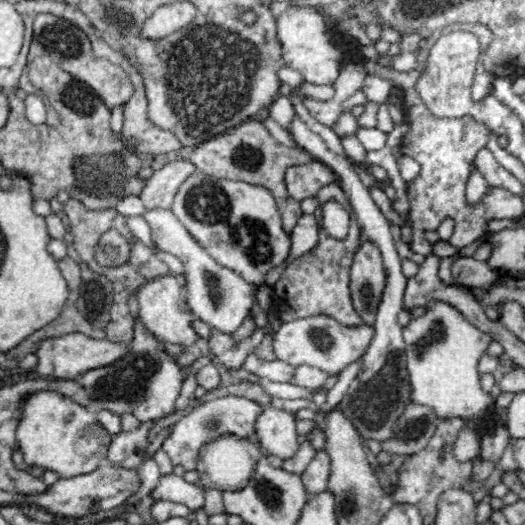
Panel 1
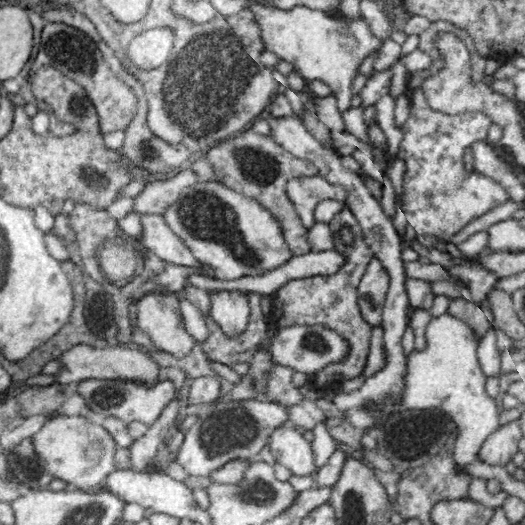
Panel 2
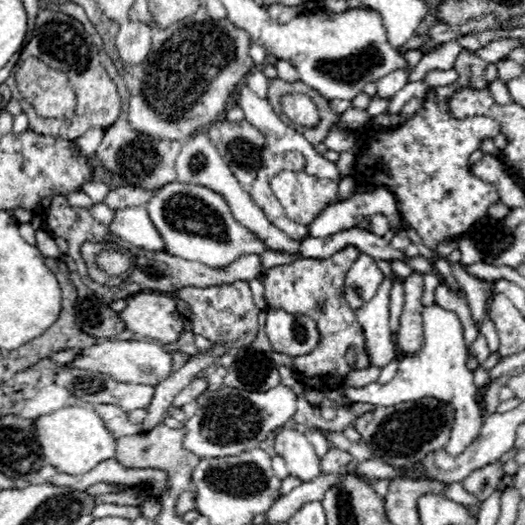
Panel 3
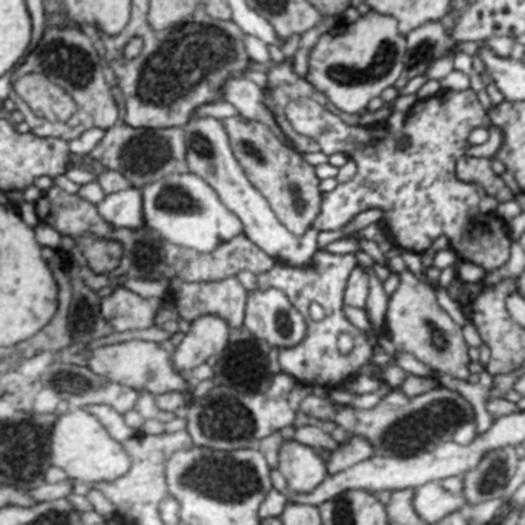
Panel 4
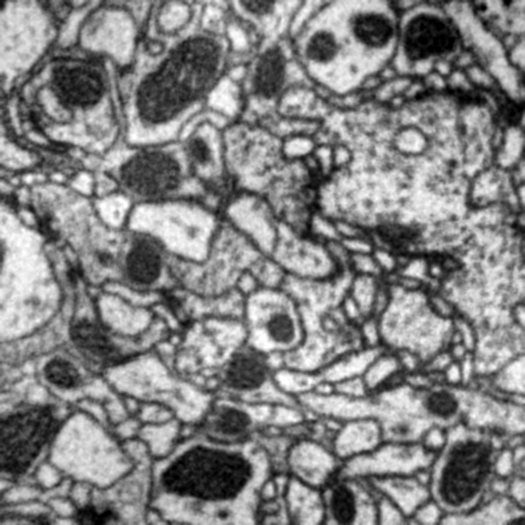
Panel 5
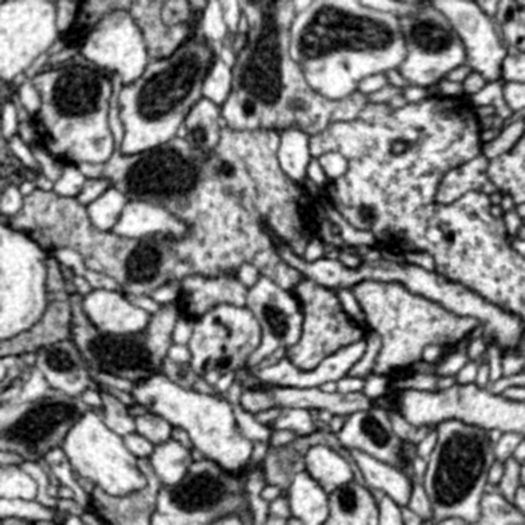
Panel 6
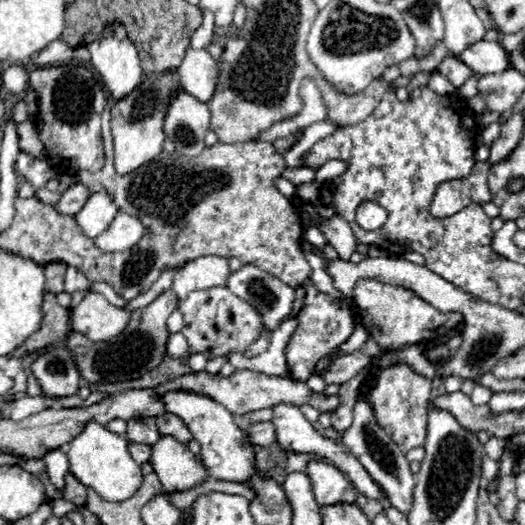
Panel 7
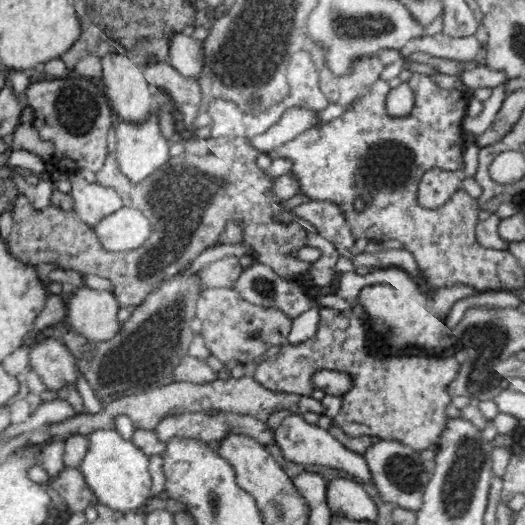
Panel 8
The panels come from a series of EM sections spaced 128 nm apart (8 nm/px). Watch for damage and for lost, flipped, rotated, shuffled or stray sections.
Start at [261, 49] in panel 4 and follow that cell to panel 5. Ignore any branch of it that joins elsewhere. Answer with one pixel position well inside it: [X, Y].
[239, 40]

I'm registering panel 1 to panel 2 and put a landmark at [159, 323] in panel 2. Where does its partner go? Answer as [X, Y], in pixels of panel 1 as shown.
[152, 315]

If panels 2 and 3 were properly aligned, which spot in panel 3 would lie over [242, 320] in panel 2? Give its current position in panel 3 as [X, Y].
[240, 312]

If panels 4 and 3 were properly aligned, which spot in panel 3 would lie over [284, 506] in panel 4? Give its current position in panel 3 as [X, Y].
[289, 502]

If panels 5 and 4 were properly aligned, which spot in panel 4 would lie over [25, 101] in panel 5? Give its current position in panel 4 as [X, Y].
[17, 96]

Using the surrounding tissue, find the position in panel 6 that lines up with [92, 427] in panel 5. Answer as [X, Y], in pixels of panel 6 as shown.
[101, 427]

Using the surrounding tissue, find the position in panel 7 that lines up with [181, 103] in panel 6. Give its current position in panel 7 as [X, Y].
[172, 111]

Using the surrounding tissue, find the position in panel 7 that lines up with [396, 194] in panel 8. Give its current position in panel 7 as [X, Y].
[405, 210]

